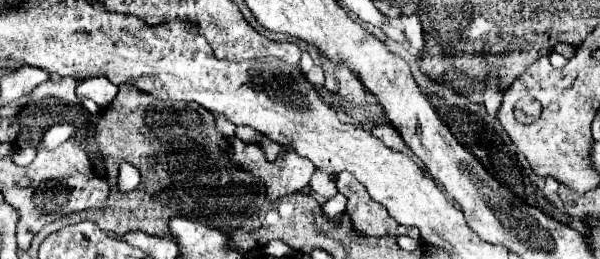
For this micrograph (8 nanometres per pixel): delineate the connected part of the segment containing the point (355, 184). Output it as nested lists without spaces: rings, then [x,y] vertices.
[[[341,172],[335,178],[339,194],[347,198],[345,212],[351,218],[351,226],[355,234],[361,236],[401,236],[409,234],[417,238],[415,228],[407,228],[397,224],[385,210],[383,204],[375,202],[369,194],[367,188],[351,174],[351,172]]]

